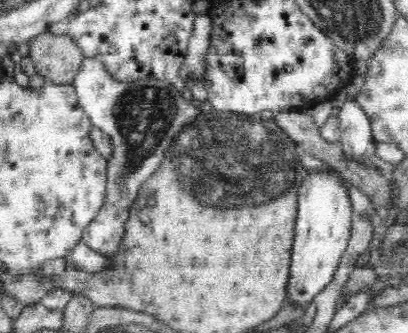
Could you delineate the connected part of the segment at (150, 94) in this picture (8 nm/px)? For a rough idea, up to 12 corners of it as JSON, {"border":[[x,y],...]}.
{"border":[[98,58],[72,85],[115,147],[81,240],[108,256],[173,138],[201,111],[177,82],[121,82]]}

